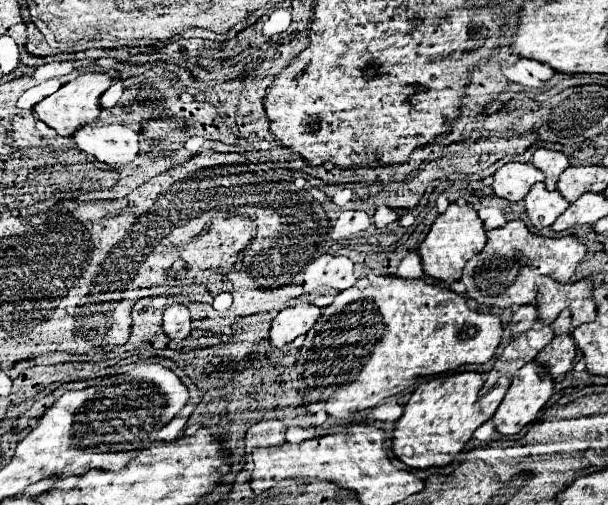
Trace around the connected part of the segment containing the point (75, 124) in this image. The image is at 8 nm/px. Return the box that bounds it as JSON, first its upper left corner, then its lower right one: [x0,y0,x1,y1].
[34,74,112,136]

